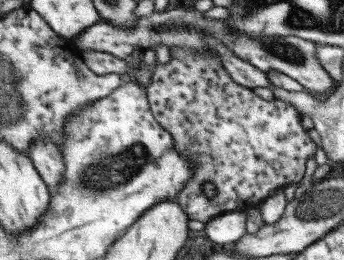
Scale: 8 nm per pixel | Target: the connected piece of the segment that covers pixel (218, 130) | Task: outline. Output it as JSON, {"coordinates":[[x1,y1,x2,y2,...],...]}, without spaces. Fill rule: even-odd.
{"coordinates":[[178,46,169,52,168,62,152,66,150,86,146,90,153,116,173,136,174,152,192,161,192,176,175,200,188,221,204,224,217,215,231,211,245,212,259,205,272,192,301,180,304,163,317,149,308,130,302,128,300,114,294,105,276,98,264,100,256,96,253,89,236,84,230,80,221,62,211,58,208,52,202,54,186,46],[204,182,212,182,215,196,208,197,202,193]]}

